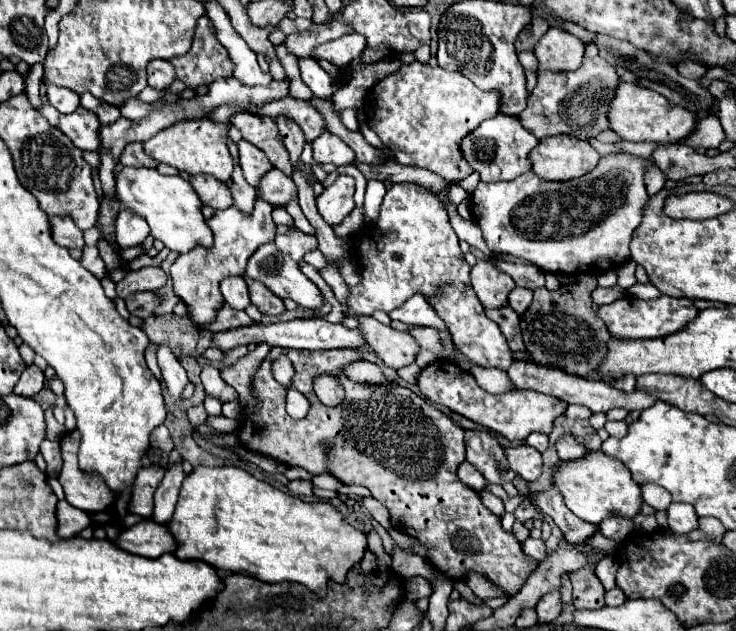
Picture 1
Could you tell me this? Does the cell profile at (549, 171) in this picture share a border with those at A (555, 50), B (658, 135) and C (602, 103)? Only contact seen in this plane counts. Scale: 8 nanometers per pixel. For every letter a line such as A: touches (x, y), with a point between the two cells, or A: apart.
A: apart
B: apart
C: touches (564, 134)

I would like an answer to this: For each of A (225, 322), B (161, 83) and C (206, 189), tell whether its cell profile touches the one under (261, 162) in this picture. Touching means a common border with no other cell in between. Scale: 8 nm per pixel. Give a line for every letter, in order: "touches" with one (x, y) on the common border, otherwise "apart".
A: apart
B: apart
C: apart

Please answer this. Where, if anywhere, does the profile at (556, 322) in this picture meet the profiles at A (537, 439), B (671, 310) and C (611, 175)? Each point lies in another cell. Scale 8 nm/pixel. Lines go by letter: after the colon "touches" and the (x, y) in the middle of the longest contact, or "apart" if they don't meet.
A: apart
B: touches (604, 323)
C: touches (587, 273)

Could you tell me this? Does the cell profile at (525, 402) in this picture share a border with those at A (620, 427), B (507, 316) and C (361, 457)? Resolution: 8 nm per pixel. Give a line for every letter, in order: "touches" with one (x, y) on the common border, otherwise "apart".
A: apart
B: apart
C: touches (426, 398)

